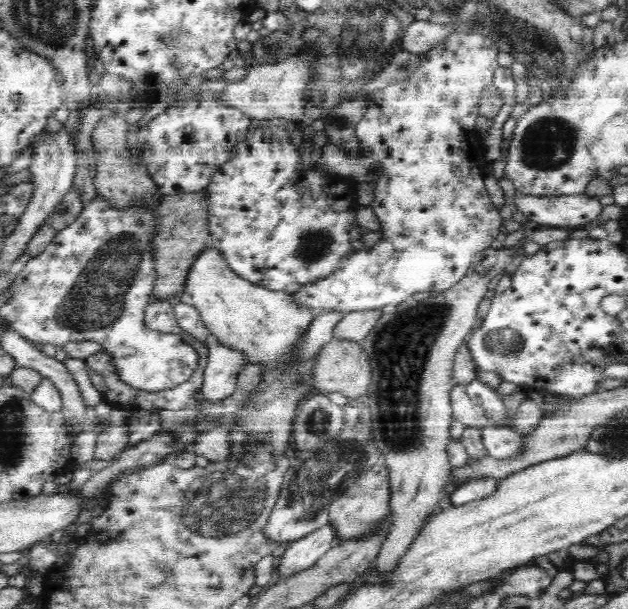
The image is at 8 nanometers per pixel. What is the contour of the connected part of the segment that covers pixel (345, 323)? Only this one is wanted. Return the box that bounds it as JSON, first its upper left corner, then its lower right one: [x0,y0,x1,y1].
[333,309,384,341]

